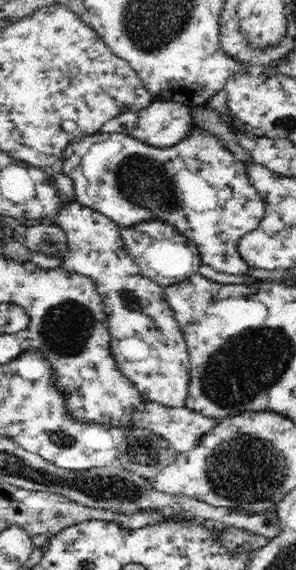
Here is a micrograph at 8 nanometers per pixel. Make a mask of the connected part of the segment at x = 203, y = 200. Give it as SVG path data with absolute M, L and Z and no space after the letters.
M201 128L195 129L183 143L167 149L148 147L132 136L88 136L67 148L62 161L62 171L73 178L77 202L100 211L118 225L135 225L147 217L161 217L191 239L205 265L231 275L246 275L249 265L240 254L239 243L257 229L265 209L263 200L249 184L245 167L238 157Z

